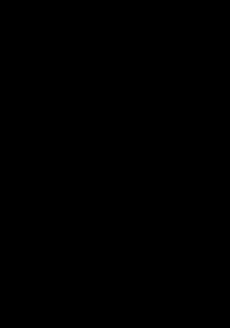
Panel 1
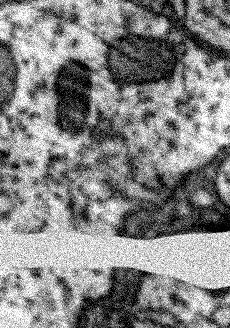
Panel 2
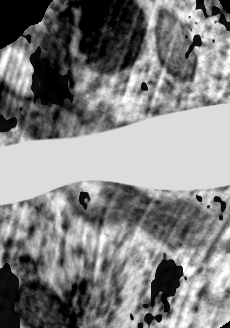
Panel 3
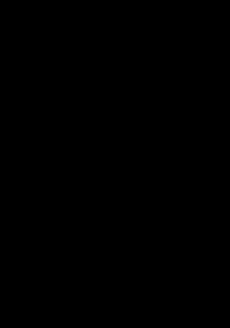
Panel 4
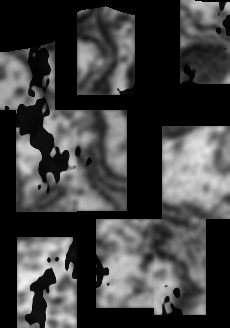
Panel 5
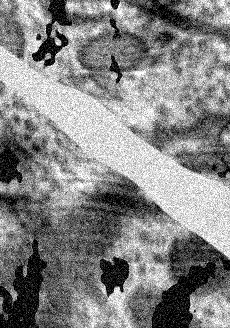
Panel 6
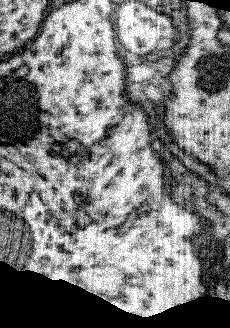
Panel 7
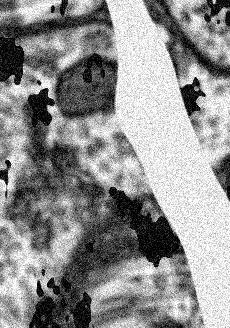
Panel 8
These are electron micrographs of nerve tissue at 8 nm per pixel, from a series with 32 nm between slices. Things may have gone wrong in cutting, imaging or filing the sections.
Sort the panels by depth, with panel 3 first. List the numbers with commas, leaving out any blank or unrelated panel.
3, 6, 5, 7, 8, 2

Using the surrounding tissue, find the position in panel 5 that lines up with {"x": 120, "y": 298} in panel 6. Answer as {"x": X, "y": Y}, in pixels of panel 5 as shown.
{"x": 213, "y": 191}

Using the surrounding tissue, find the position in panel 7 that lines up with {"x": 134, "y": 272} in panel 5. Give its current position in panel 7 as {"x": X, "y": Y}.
{"x": 101, "y": 249}

